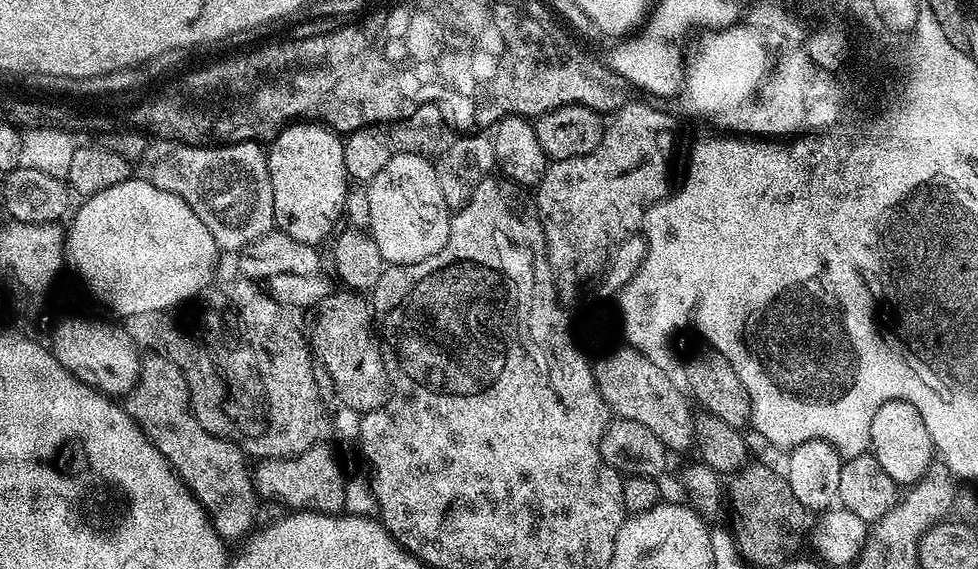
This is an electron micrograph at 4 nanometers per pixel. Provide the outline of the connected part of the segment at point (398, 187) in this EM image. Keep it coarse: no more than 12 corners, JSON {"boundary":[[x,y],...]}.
{"boundary":[[393,154],[367,181],[385,265],[438,254],[450,234],[441,173]]}

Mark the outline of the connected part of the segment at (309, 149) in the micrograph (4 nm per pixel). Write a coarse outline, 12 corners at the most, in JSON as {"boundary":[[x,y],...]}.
{"boundary":[[293,122],[266,155],[275,227],[317,246],[344,216],[343,139]]}

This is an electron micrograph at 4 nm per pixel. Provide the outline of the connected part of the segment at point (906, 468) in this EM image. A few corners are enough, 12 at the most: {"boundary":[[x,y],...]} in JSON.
{"boundary":[[908,401],[878,406],[871,455],[897,486],[934,462],[930,430]]}

